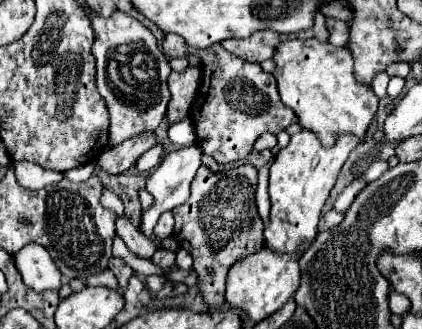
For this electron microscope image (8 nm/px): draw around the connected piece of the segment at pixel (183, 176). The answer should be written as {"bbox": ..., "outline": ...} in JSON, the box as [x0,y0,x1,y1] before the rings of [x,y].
{"bbox":[140,145,202,239],"outline":[[[192,145],[192,147],[184,147],[184,149],[178,149],[178,151],[168,153],[168,155],[162,159],[162,163],[156,167],[156,171],[152,171],[152,175],[150,175],[148,183],[146,183],[146,189],[148,189],[150,195],[154,197],[154,205],[152,205],[152,209],[144,211],[142,217],[140,217],[140,225],[142,225],[142,233],[144,233],[144,235],[148,235],[150,239],[156,239],[156,237],[152,235],[152,229],[154,229],[154,225],[156,225],[160,213],[170,211],[170,209],[174,209],[176,205],[180,205],[180,203],[184,203],[184,201],[188,199],[188,195],[190,195],[190,183],[192,183],[196,171],[198,171],[198,167],[202,165],[200,159],[202,159],[200,147],[194,147],[194,145]]]}

